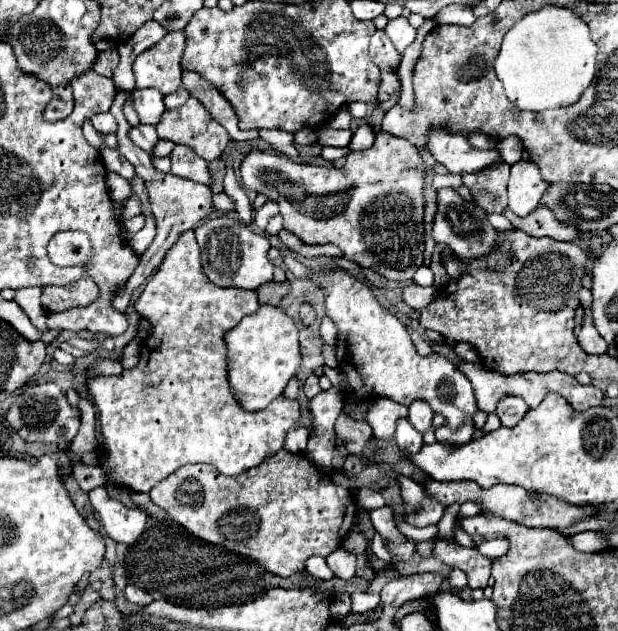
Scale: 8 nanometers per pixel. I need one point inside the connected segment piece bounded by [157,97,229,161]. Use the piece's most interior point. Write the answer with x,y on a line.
191,125

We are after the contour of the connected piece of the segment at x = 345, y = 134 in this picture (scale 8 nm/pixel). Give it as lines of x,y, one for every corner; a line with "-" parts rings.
323,127
317,131
317,141
323,147
347,147
349,141
353,137
351,129
331,129
331,127

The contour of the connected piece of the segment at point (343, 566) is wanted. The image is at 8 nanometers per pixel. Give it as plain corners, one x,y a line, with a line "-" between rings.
337,547
329,557
327,557
329,569
341,577
341,579
351,579
355,575
355,553
347,551
345,547

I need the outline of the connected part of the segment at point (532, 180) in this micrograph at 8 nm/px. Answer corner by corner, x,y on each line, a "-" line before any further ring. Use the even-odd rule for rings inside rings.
519,161
511,165
511,179
509,179
509,209
523,217
529,211
535,211
539,199
547,189
547,181
541,177
539,169
531,161

